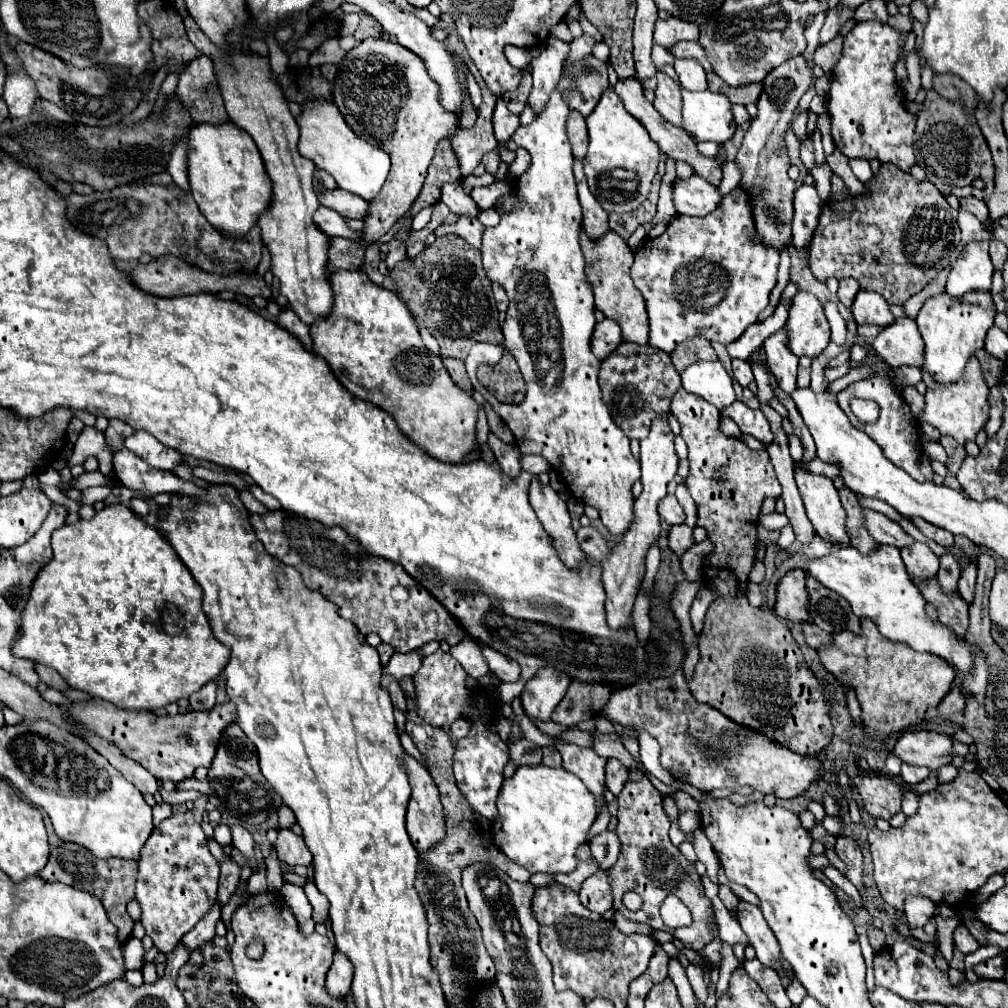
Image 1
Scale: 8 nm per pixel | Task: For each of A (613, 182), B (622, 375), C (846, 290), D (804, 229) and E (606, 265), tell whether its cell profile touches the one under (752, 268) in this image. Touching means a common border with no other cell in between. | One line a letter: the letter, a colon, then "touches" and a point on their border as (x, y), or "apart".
A: apart
B: touches (659, 349)
C: apart
D: apart
E: touches (641, 295)

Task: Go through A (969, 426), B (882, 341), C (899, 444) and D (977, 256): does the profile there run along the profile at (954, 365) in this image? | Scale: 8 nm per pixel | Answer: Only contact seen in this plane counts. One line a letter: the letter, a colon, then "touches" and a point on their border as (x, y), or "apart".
A: touches (947, 383)
B: touches (923, 340)
C: apart
D: touches (965, 292)

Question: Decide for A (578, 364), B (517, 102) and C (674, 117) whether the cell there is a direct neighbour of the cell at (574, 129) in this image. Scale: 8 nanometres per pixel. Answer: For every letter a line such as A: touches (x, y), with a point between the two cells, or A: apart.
A: touches (567, 136)
B: apart
C: apart

